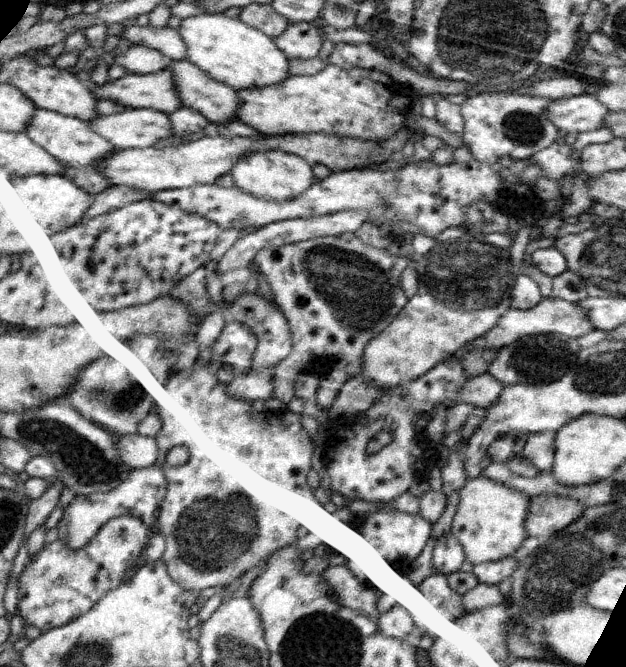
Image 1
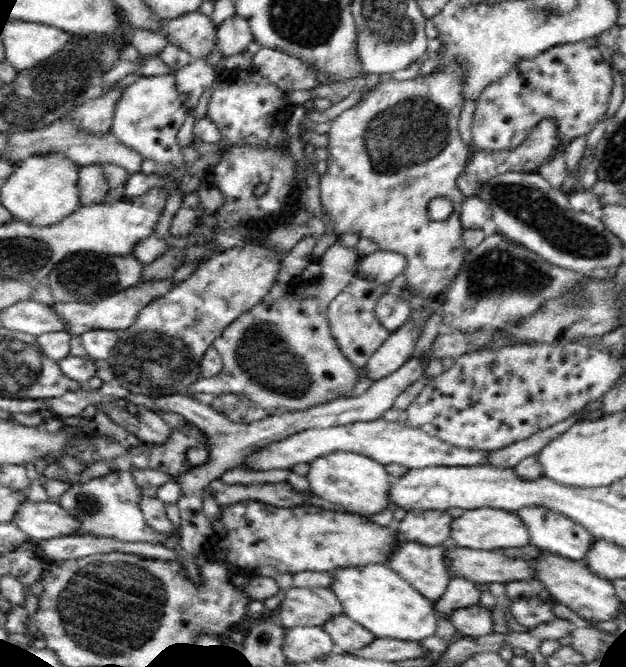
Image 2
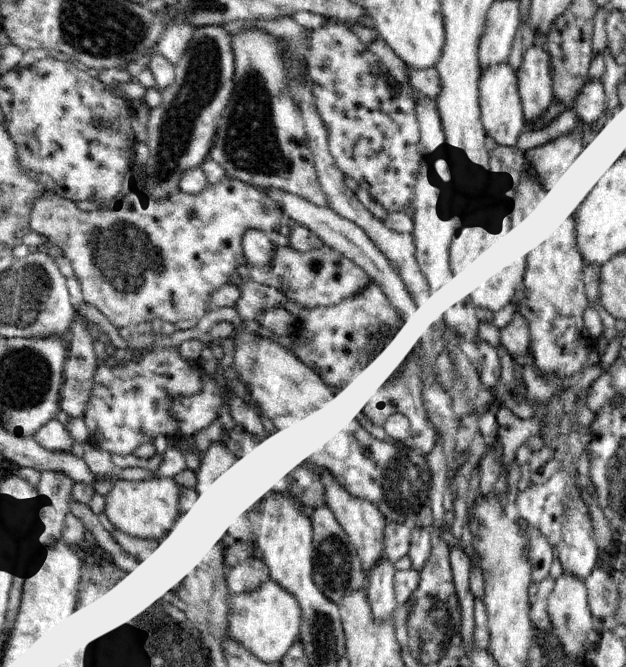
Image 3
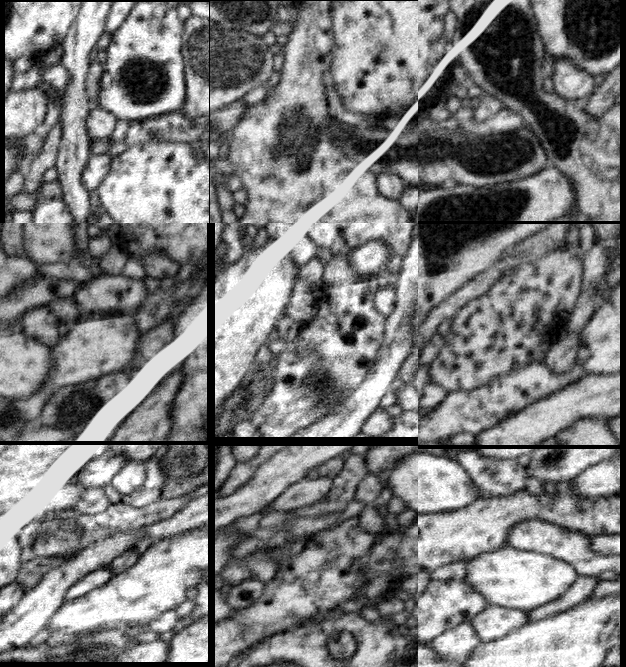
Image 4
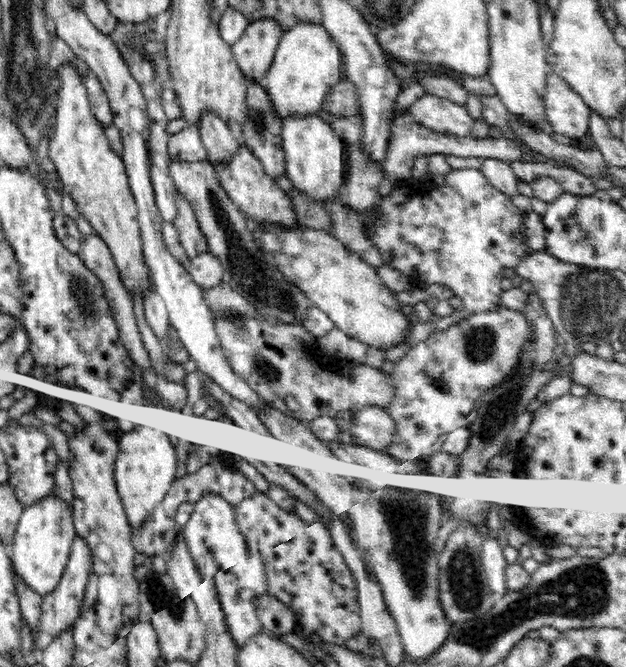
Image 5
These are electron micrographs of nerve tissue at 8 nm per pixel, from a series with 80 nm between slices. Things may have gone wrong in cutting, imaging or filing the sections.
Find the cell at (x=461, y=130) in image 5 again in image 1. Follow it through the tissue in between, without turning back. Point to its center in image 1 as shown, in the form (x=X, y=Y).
(x=488, y=520)

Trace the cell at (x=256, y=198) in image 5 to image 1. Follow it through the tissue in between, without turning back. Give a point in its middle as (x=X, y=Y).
(x=558, y=316)

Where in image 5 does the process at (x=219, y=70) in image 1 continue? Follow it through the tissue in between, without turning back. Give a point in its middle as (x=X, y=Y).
(x=44, y=536)

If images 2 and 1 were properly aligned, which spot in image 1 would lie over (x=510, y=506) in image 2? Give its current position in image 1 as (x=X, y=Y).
(x=102, y=151)

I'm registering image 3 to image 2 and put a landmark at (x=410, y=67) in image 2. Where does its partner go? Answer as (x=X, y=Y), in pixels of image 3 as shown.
(x=60, y=268)

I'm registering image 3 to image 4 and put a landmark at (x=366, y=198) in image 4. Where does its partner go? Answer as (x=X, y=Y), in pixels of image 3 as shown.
(x=196, y=210)

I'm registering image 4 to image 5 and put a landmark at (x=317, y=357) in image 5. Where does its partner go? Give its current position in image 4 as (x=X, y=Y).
(x=323, y=320)

